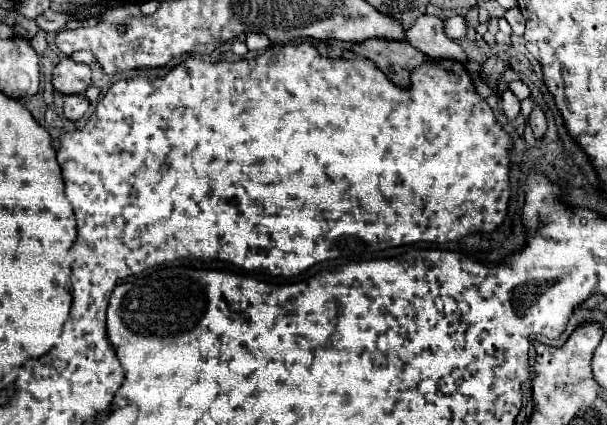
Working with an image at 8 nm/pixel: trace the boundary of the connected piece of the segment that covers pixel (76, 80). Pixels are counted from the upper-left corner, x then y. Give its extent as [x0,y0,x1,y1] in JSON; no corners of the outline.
[53,57,91,95]

